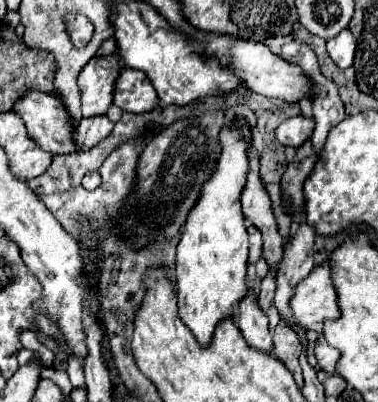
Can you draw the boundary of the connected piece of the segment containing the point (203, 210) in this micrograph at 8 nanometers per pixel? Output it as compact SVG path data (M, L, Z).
M231 127L231 137L219 137L221 141L221 155L215 167L215 173L207 179L207 185L203 185L203 193L199 193L199 201L195 203L195 209L187 215L187 221L183 225L181 241L177 245L177 257L175 257L175 279L177 279L177 299L179 299L179 317L187 327L193 331L195 337L199 337L201 345L207 345L211 341L215 325L227 317L233 315L233 307L237 305L237 327L241 329L245 341L261 351L271 353L273 343L271 343L271 333L269 333L269 319L261 311L261 307L255 301L255 295L247 295L245 287L245 271L247 271L247 227L243 221L243 211L239 205L239 193L243 193L243 185L247 183L247 149L249 141L247 135L251 131L243 131L239 127Z

